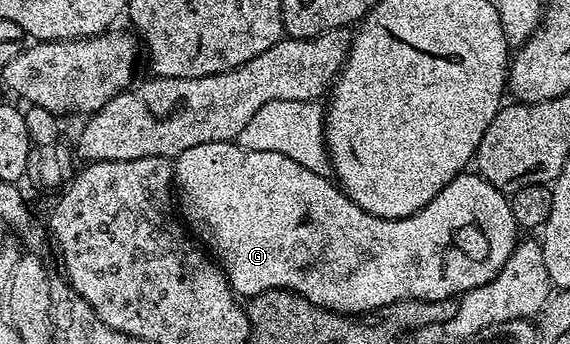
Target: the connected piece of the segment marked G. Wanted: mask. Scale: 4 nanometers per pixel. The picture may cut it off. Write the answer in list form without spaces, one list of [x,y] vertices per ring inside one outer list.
[[[234,141],[200,143],[200,147],[188,147],[188,151],[176,158],[173,166],[176,201],[189,232],[196,237],[198,233],[197,240],[216,258],[217,264],[230,281],[230,288],[235,294],[246,299],[269,289],[291,289],[324,309],[347,315],[366,315],[371,311],[382,311],[387,305],[397,301],[449,301],[492,280],[502,270],[504,263],[508,263],[508,255],[512,255],[514,246],[520,240],[520,230],[514,223],[509,196],[492,187],[492,183],[488,183],[474,171],[459,173],[452,179],[452,183],[448,183],[448,187],[444,187],[444,191],[440,191],[440,195],[436,195],[436,199],[429,201],[418,213],[388,221],[384,217],[365,213],[329,176],[316,175],[316,171],[300,167],[296,159],[288,159],[288,155],[280,155],[276,151],[248,151]]]

